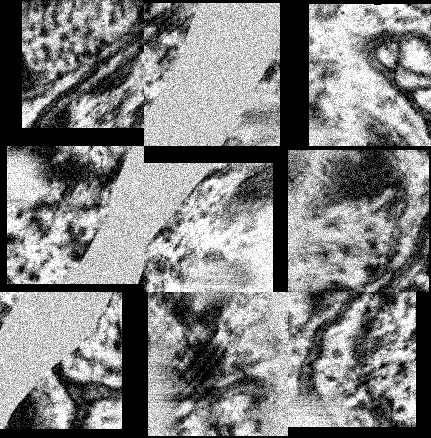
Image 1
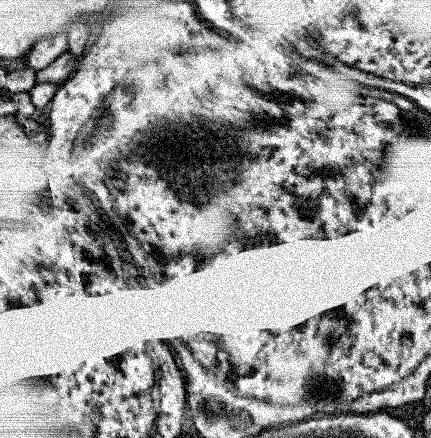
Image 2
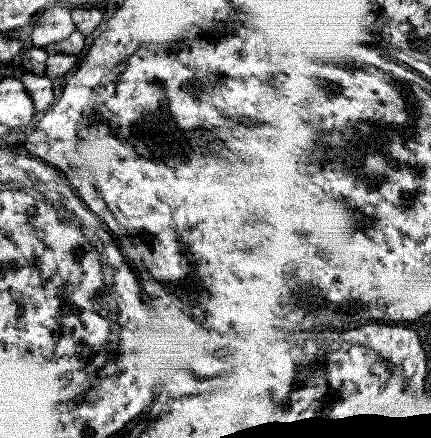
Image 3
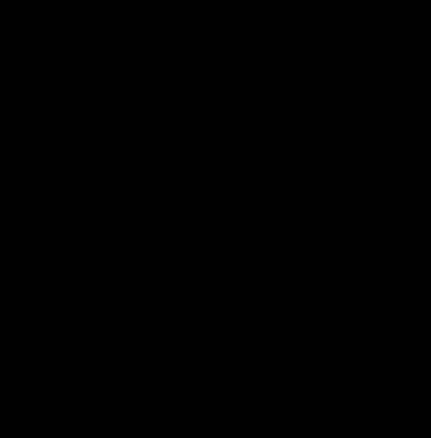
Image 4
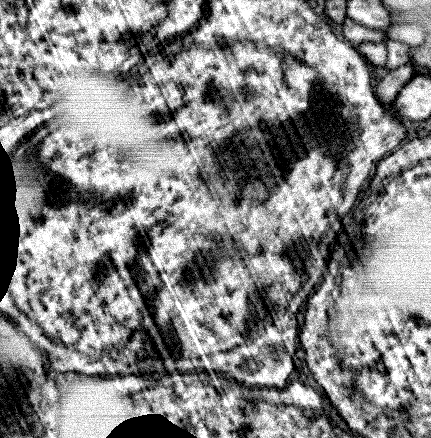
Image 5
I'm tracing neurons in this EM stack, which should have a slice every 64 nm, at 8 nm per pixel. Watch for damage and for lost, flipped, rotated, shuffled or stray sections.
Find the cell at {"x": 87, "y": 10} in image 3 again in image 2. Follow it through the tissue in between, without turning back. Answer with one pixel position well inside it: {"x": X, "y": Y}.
{"x": 79, "y": 33}

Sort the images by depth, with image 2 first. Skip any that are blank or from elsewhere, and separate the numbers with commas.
2, 5, 1, 3

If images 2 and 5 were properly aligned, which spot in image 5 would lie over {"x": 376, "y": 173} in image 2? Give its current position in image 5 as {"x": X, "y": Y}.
{"x": 70, "y": 210}

